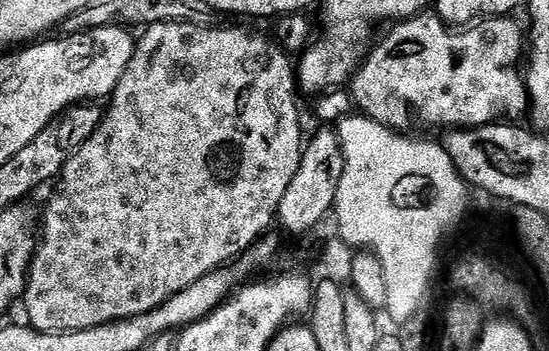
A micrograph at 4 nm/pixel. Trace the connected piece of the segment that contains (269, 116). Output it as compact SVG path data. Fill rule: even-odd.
M194 21L154 23L137 36L134 56L128 63L128 69L124 69L124 77L120 77L114 94L109 96L110 108L105 108L100 129L96 129L93 137L84 141L80 153L68 161L57 184L58 196L47 205L46 211L44 207L38 251L30 266L30 282L26 284L24 296L26 315L30 318L27 320L35 331L87 331L144 315L188 289L188 285L196 285L200 277L218 267L233 264L275 226L280 201L284 201L284 193L288 193L288 185L292 185L292 177L296 177L300 169L304 134L302 119L298 116L295 64L291 56L271 39L265 39L254 31L245 31L242 27L197 27Z

